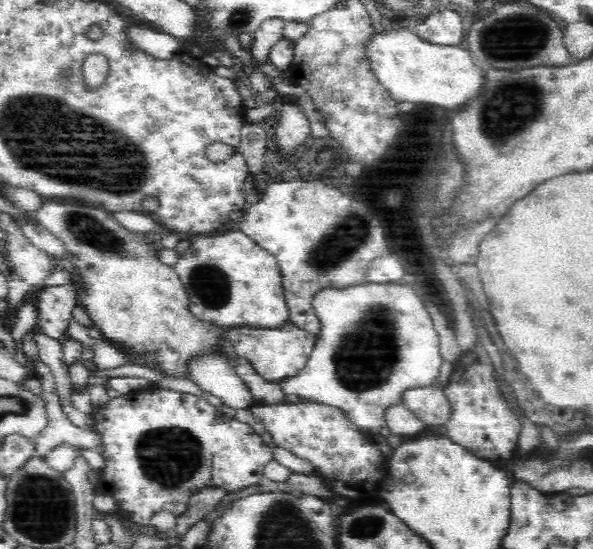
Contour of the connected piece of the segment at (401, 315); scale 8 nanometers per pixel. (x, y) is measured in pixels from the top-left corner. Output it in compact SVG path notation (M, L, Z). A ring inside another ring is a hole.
M403 280L399 283L363 281L355 285L321 288L313 296L312 308L319 320L315 344L302 372L280 385L285 393L335 409L343 413L348 424L373 435L371 431L380 431L386 425L387 409L401 404L405 393L411 389L431 388L438 382L444 358L437 327L419 296Z

